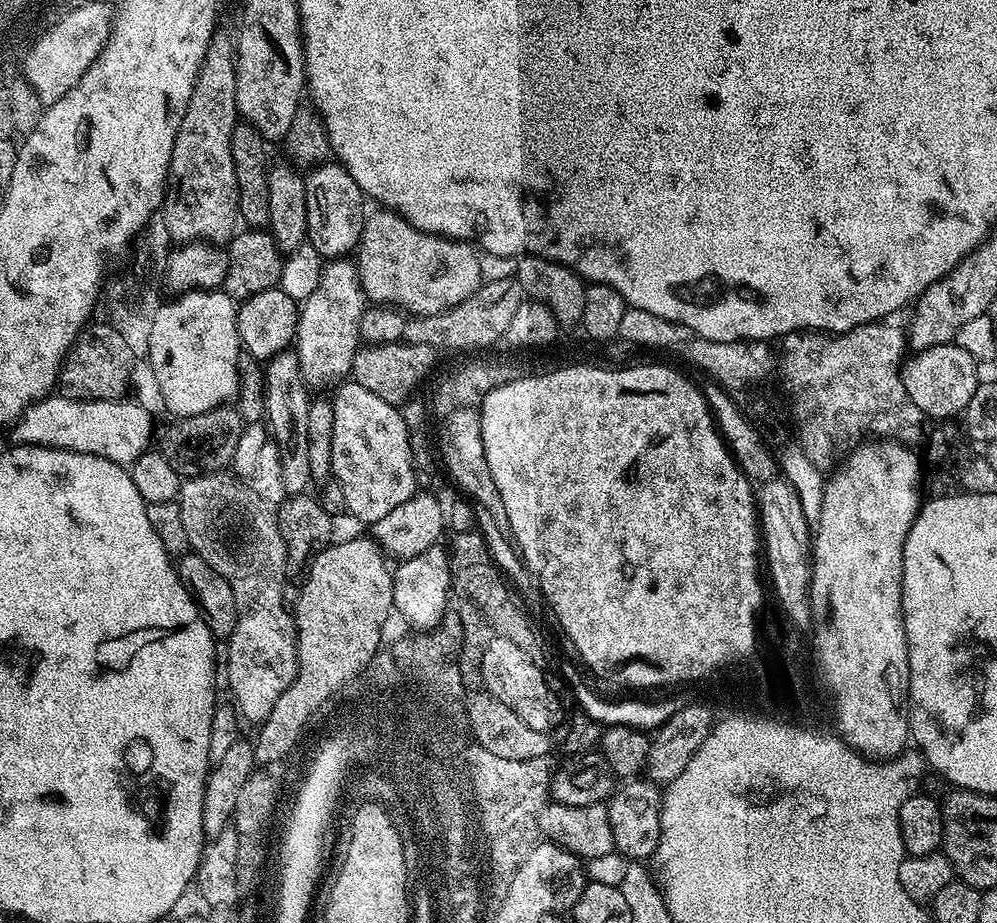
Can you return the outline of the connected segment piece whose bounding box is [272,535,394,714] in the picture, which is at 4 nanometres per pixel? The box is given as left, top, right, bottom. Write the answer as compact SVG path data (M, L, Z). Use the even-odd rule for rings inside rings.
M367 535L357 540L344 540L341 544L329 543L327 548L312 557L303 577L304 585L300 588L300 597L294 604L296 621L296 677L292 684L281 694L278 702L274 702L274 714L288 714L296 710L300 714L308 708L316 708L344 676L352 676L364 660L368 660L368 652L376 648L376 633L386 630L388 615L393 615L392 588L372 588L372 582L378 582L378 574L382 572L381 562L386 559L379 544ZM316 624L324 624L324 640L316 640Z

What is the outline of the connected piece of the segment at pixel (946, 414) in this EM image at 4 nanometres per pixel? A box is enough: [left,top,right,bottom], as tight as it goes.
[902,342,978,422]

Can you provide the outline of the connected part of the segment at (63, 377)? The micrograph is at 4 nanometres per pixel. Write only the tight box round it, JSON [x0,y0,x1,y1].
[56,322,134,400]

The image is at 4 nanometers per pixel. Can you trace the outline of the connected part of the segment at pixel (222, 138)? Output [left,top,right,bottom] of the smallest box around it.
[160,30,240,246]

